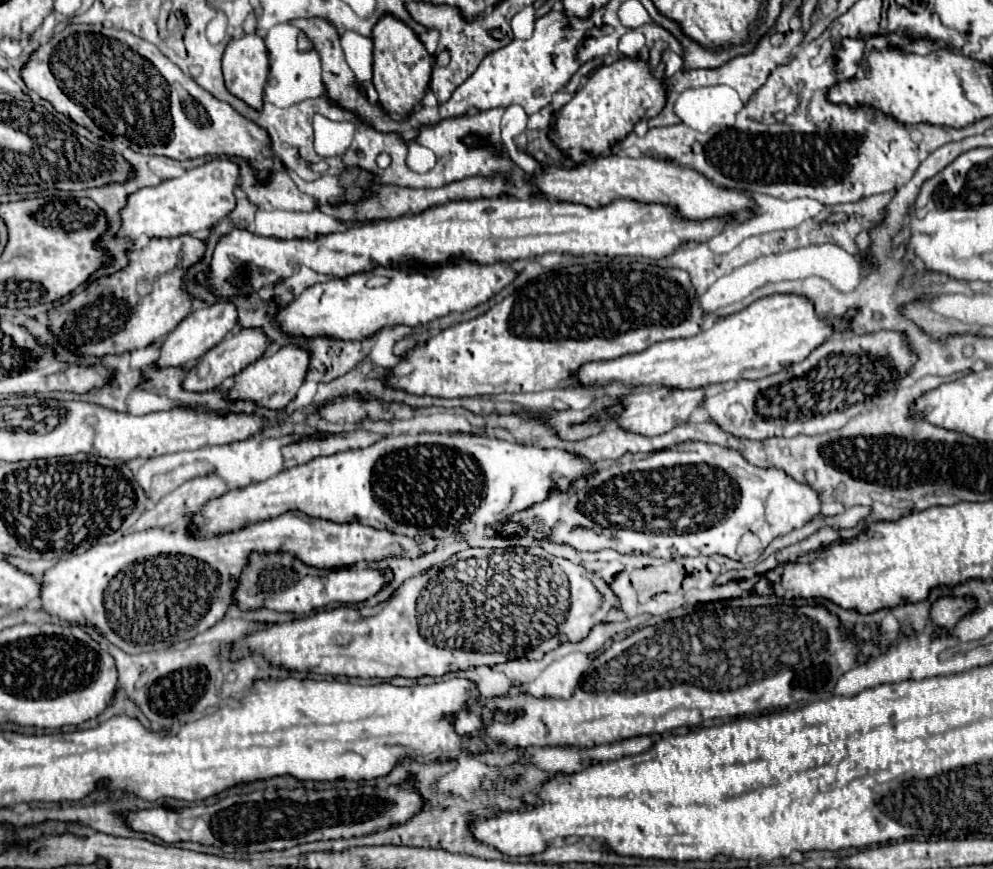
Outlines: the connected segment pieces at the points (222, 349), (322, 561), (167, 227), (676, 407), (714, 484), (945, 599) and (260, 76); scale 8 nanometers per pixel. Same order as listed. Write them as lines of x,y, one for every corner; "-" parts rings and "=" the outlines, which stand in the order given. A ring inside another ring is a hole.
236,326
232,332
226,334
226,338
218,346
214,346
210,352
206,352
204,358
188,370
188,376
184,380
184,388
194,390
194,392
202,392
202,390
210,390
214,386
220,386
228,376
234,376
240,370
244,370
246,366
250,366
252,362
256,362
270,348
270,342
272,340
268,338
268,334
262,328
=
284,512
282,516
276,516
272,520
262,520
262,522
256,522
256,524
248,524
246,528
240,528
238,532
226,532
226,534
218,534
218,536
190,536
190,528
182,526
182,528
176,528
176,530
166,530
166,528
148,528
148,530
136,530
132,532
132,526
130,530
118,530
118,540
114,542
96,542
94,548
86,550
84,554
78,554
78,556
72,556
70,560
60,560
54,568
50,568
46,574
44,574
44,586
42,586
42,602
44,602
44,608
50,612
50,614
56,614
60,620
68,620
68,622
78,622
78,624
92,624
108,642
112,642
114,646
122,648
124,652
130,652
130,654
138,654
138,652
154,652
154,650
164,650
164,648
170,648
172,644
178,644
178,642
184,642
184,640
190,640
192,636
200,634
200,632
206,632
208,628
212,628
218,620
224,618
226,610
230,608
230,604
234,602
234,592
236,592
236,586
238,586
238,580
240,580
240,574
242,570
246,568
246,564
250,562
250,554
252,552
258,552
258,554
268,554
268,552
290,552
294,558
302,560
306,566
314,566
314,568
328,568
328,570
334,570
334,568
346,568
346,566
354,566
356,562
374,562
374,560
382,560
386,556
406,556
406,558
416,558
428,550
432,550
436,546
436,540
434,538
428,538
424,544
416,544
412,538
408,536
398,536
398,534
392,534
392,532
386,532
386,530
376,530
376,528
370,528
370,526
364,526
360,522
332,522
332,520
322,520
322,518
312,518
312,516
306,516
302,512
=
216,158
216,160
210,160
210,162
202,164
202,166
198,166
198,168
186,170
180,178
166,180
156,188
142,188
136,194
128,196
126,208
120,212
120,216
122,216
120,236
136,240
140,236
170,238
170,236
190,234
195,238
206,239
211,233
212,226
234,210
234,204
236,204
234,190
238,186
238,178
240,178
240,168
238,168
236,162
232,162
228,158
=
636,388
626,396
626,408
622,412
622,416
618,418
620,426
624,430
630,432
640,432
644,436
658,436
658,434
666,434
672,428
676,428
678,424
684,424
688,420
688,416
698,410
702,406
704,400
704,388
=
696,442
696,444
680,444
678,448
668,448
668,450
662,450
662,452
650,452
650,454
626,454
622,456
620,460
616,462
610,462
608,468
606,464
600,466
598,474
596,476
590,476
590,478
578,478
572,488
568,490
568,494
560,494
558,490
552,490
550,496
524,510
524,512
518,512
514,516
510,516
504,524
498,524
496,526
496,532
500,536
534,536
538,540
546,538
546,540
552,540
552,542
564,542
564,544
570,544
574,546
576,550
602,550
602,548
614,548
616,552
622,552
622,554
648,554
648,556
656,556
656,558
672,558
672,556
712,556
712,554
722,554
722,556
728,556
732,560
738,560
738,562
754,562
760,558
760,554
766,550
766,546
778,538
778,536
784,536
788,534
790,530
794,528
802,528
806,522
814,520
820,516
820,496
814,488
810,488
808,484
802,484
802,482
796,482
794,478
790,478
786,472
778,470
778,468
758,468
754,464
750,464
740,452
734,452
730,448
722,448
722,446
716,446
716,444
704,444
704,442
=
940,596
930,608
930,622
938,630
950,632
970,612
974,612
974,600
966,600
966,596
=
252,32
252,34
242,34
236,40
230,40
230,44
226,46
224,56
222,56
222,70
224,70
226,88
234,96
244,100
248,106
260,110
262,108
262,88
264,88
266,76
268,76
268,52
266,52
264,38
258,36
256,32

